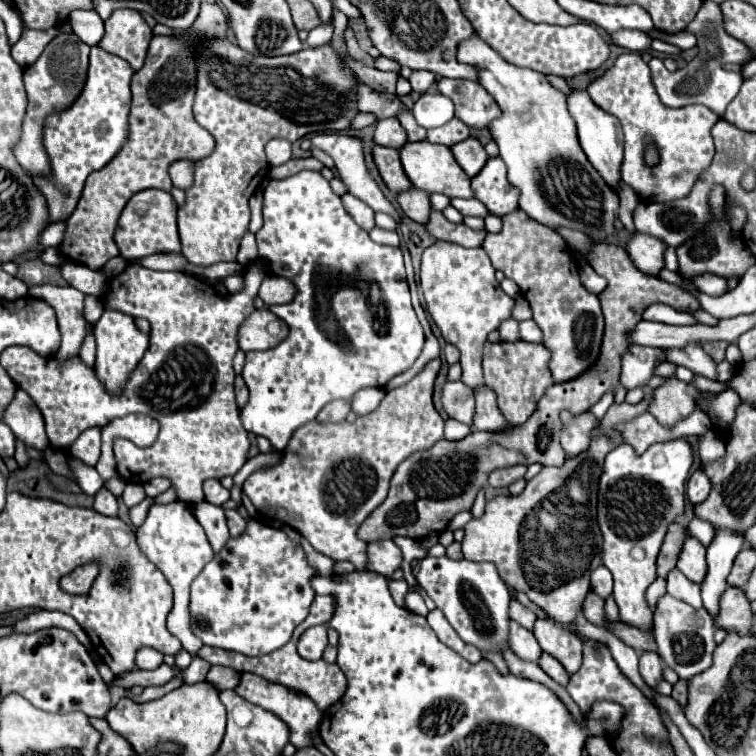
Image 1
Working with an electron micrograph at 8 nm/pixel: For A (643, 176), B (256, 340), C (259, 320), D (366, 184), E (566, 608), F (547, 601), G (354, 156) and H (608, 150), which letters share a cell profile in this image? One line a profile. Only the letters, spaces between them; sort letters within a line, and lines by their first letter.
A
B C
D G
E F
H

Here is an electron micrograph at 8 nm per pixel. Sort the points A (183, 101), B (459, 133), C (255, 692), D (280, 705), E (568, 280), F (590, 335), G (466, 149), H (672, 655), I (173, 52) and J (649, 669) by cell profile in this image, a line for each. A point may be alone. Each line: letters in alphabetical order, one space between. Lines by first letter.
A I
B
C D
E F
G
H
J

